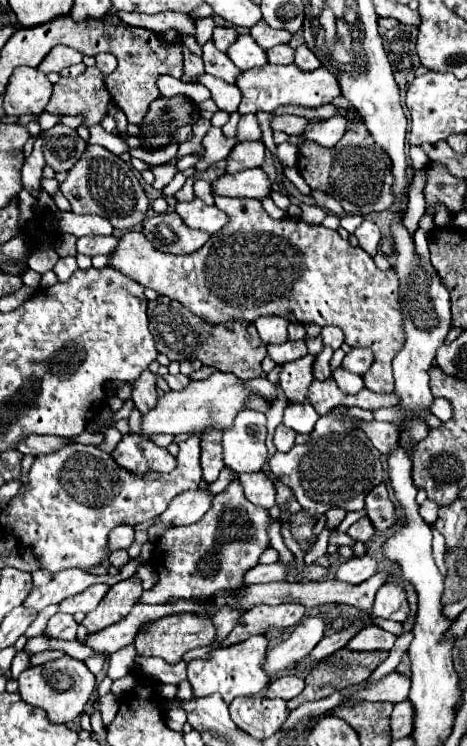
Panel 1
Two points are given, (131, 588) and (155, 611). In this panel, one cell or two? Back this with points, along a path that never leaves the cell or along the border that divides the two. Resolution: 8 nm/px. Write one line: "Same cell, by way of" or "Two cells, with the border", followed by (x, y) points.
Two cells, with the border (89, 634), (99, 633), (101, 630), (106, 630), (115, 625), (117, 622), (122, 622), (129, 615), (133, 606), (136, 606), (136, 603), (138, 603)

